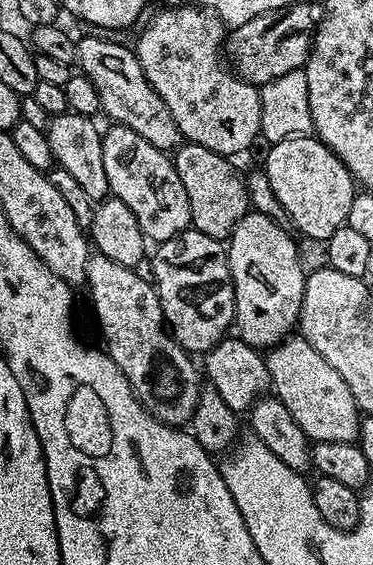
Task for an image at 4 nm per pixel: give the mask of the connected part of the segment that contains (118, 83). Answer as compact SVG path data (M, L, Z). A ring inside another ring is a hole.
M113 38L81 39L76 43L76 63L81 74L96 85L96 93L100 93L101 114L107 115L110 121L120 126L126 126L138 133L156 149L173 153L182 146L184 140L180 129L168 113L168 105L160 101L156 89L144 77L144 69L140 65L137 54L130 51L122 43L113 43Z

